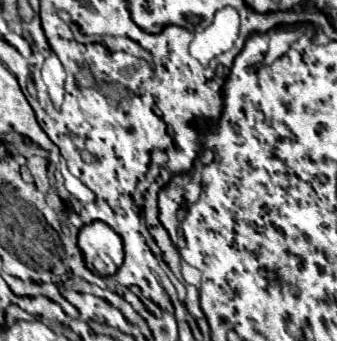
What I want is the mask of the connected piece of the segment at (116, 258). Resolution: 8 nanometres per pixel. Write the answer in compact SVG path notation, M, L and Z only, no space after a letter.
M94 220L90 224L86 224L82 230L80 230L80 236L78 236L78 246L82 250L82 254L86 256L86 264L92 272L100 274L100 276L106 276L106 274L114 274L118 270L118 266L122 266L124 262L124 246L122 246L122 238L102 220Z

